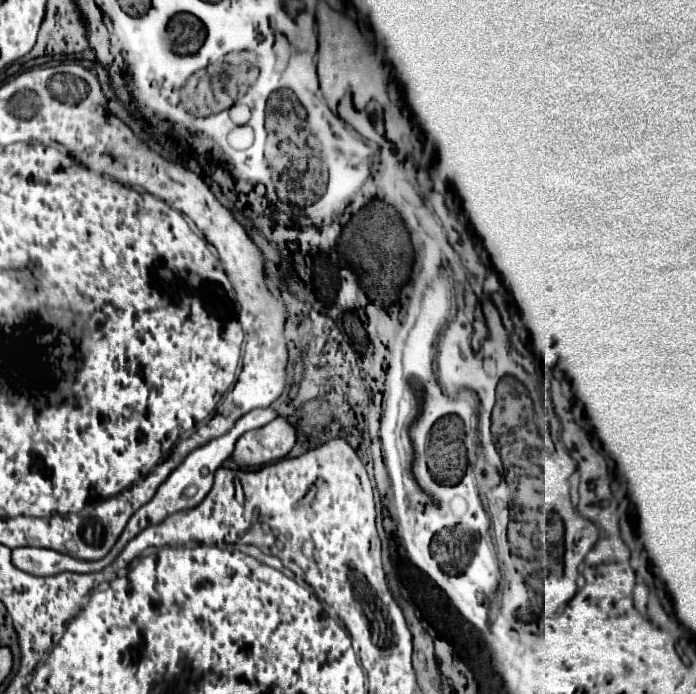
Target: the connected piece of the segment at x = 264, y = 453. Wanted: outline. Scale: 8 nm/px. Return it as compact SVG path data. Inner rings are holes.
M283 416L263 428L245 432L237 444L233 458L239 466L263 466L285 458L297 442L295 426Z

